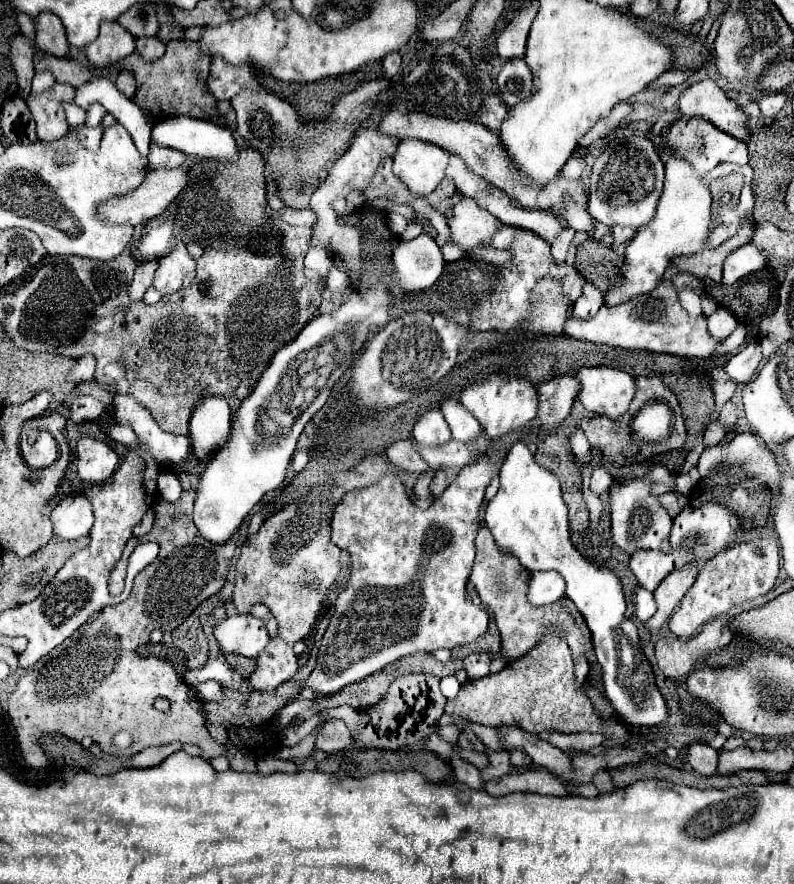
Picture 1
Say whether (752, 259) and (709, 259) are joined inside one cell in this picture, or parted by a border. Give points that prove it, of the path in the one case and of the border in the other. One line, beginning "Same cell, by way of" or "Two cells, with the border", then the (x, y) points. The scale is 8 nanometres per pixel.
Two cells, with the border (720, 283), (722, 281), (723, 263), (729, 256), (729, 253), (751, 242)

